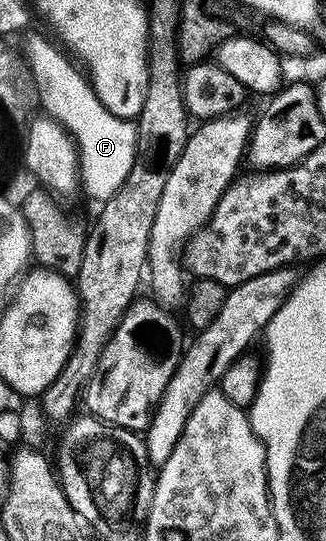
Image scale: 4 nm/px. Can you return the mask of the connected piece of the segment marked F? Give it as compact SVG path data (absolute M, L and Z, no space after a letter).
M27 30L21 36L23 39L20 51L34 75L38 103L46 110L43 112L49 118L57 119L62 128L74 138L78 147L81 190L87 191L98 201L108 200L124 185L125 178L132 169L134 155L137 153L136 126L131 120L113 115L98 100L93 82L71 62L67 52L49 34L41 35L34 30Z

